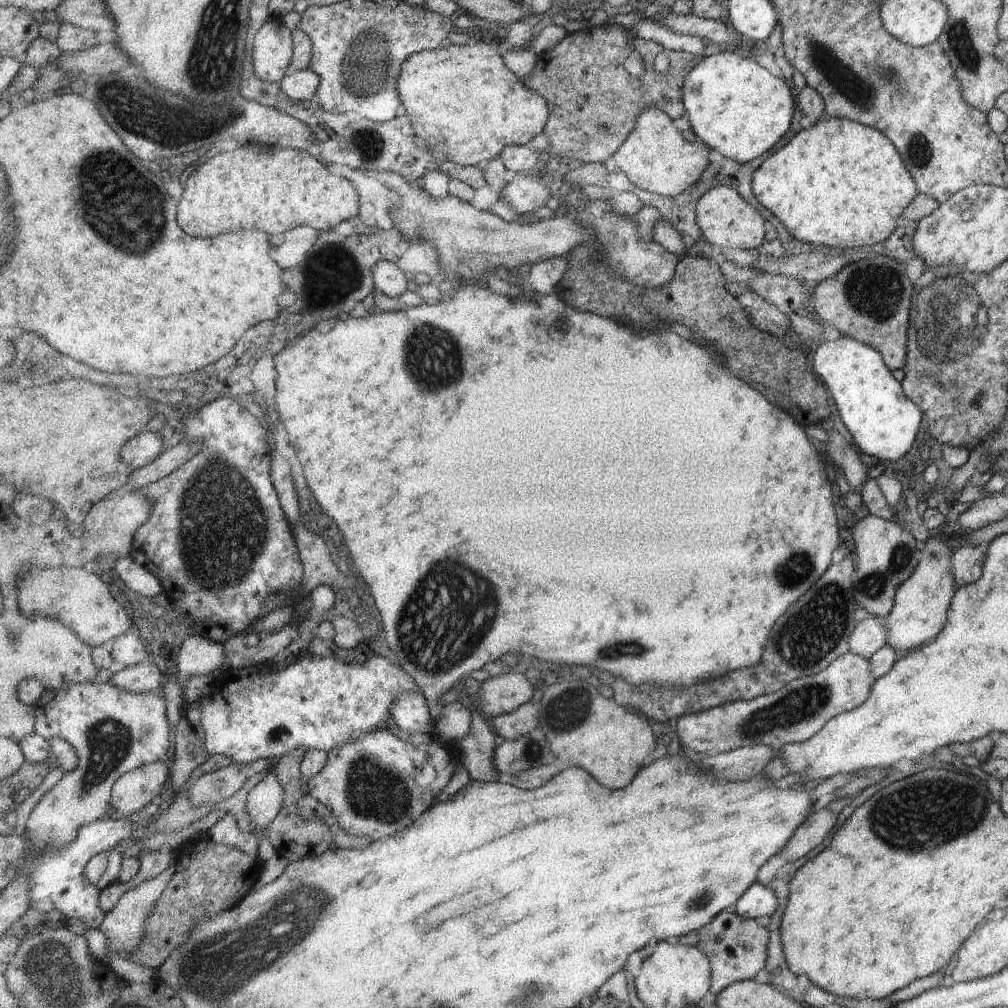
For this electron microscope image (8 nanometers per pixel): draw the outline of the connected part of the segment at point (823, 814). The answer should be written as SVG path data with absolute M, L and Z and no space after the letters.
M826 808L809 813L793 830L789 840L781 846L777 856L787 863L802 858L806 852L813 850L825 838L825 834L834 824L835 815L829 813Z

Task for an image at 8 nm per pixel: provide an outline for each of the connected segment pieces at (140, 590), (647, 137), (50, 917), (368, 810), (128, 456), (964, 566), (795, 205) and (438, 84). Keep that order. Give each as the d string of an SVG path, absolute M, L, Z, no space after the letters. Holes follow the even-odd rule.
M131 555L119 558L115 563L116 573L124 584L137 596L154 598L164 592L160 579L141 564L137 564Z
M653 107L639 114L628 140L603 164L609 170L621 169L638 188L675 198L697 184L707 166L707 148L689 142L665 111Z
M31 909L23 916L22 923L16 924L7 934L23 942L27 937L41 934L45 930L53 930L53 928L57 930L57 928L67 926L67 919L68 916L57 912L57 910L43 913Z
M386 729L367 732L361 738L331 750L328 756L325 768L317 776L305 781L305 791L331 810L331 814L337 818L337 824L343 830L347 830L347 834L369 836L372 841L395 836L407 830L413 822L417 822L429 808L437 803L437 798L447 788L456 765L456 752L451 754L445 746L437 746L436 743L415 746L397 738ZM425 766L431 766L436 774L429 786L421 786L415 774L417 770L431 770Z
M146 431L133 437L121 448L121 460L133 468L140 469L155 462L161 452L163 438L158 432Z
M959 546L952 551L949 566L955 587L973 584L981 576L985 546Z
M821 118L819 121L812 122L812 125L807 129L800 129L795 133L788 142L779 148L777 152L773 152L769 158L765 158L760 166L755 169L752 174L751 190L753 196L759 201L763 208L769 210L775 218L783 226L791 237L805 244L815 245L816 247L827 246L829 248L852 248L853 246L871 246L885 240L891 232L893 232L895 219L902 214L903 209L917 196L917 189L911 176L901 162L901 157L897 154L897 150L893 148L891 142L885 140L883 134L879 134L873 128L861 126L857 122L849 122L849 120L839 120L839 118Z
M481 41L467 46L448 43L437 50L413 54L404 62L398 89L402 112L411 122L414 134L426 142L428 150L463 166L484 166L499 157L508 145L529 144L544 132L550 118L551 107L545 98L505 64L503 55L492 44Z

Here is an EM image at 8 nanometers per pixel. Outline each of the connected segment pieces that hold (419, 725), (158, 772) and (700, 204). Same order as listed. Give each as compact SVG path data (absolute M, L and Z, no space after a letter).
M403 694L393 702L391 710L394 722L405 734L419 734L419 732L433 733L437 723L431 716L427 699L419 694Z
M157 761L153 764L147 764L133 770L133 772L128 772L121 776L120 780L113 787L112 790L112 809L119 812L119 816L131 816L135 814L137 810L145 808L147 804L154 802L155 798L163 792L163 786L165 782L169 780L169 768L165 766L163 761Z
M720 184L704 192L697 199L696 215L697 226L702 238L711 244L715 252L723 248L738 248L751 252L753 248L764 243L765 225L763 222L765 220L728 185L721 186Z

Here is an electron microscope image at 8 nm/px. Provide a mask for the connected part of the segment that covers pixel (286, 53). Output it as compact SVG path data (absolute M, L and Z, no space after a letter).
M270 18L257 32L253 45L253 64L257 78L280 83L292 71L294 40L281 19Z

